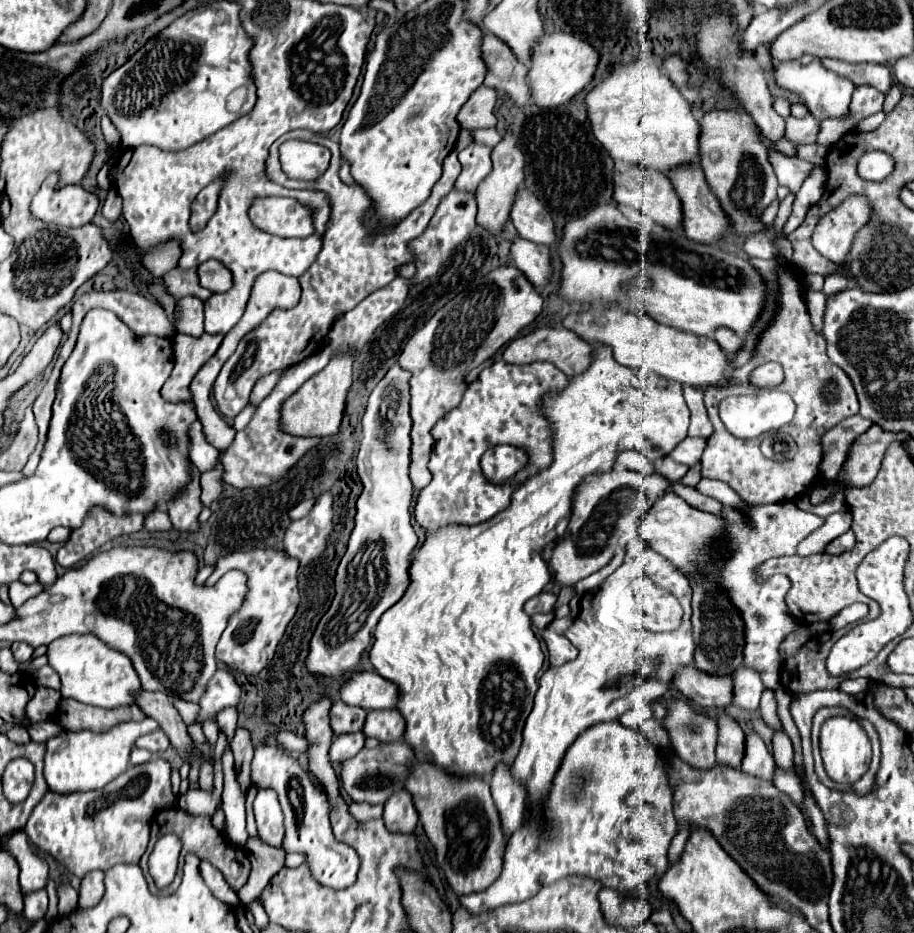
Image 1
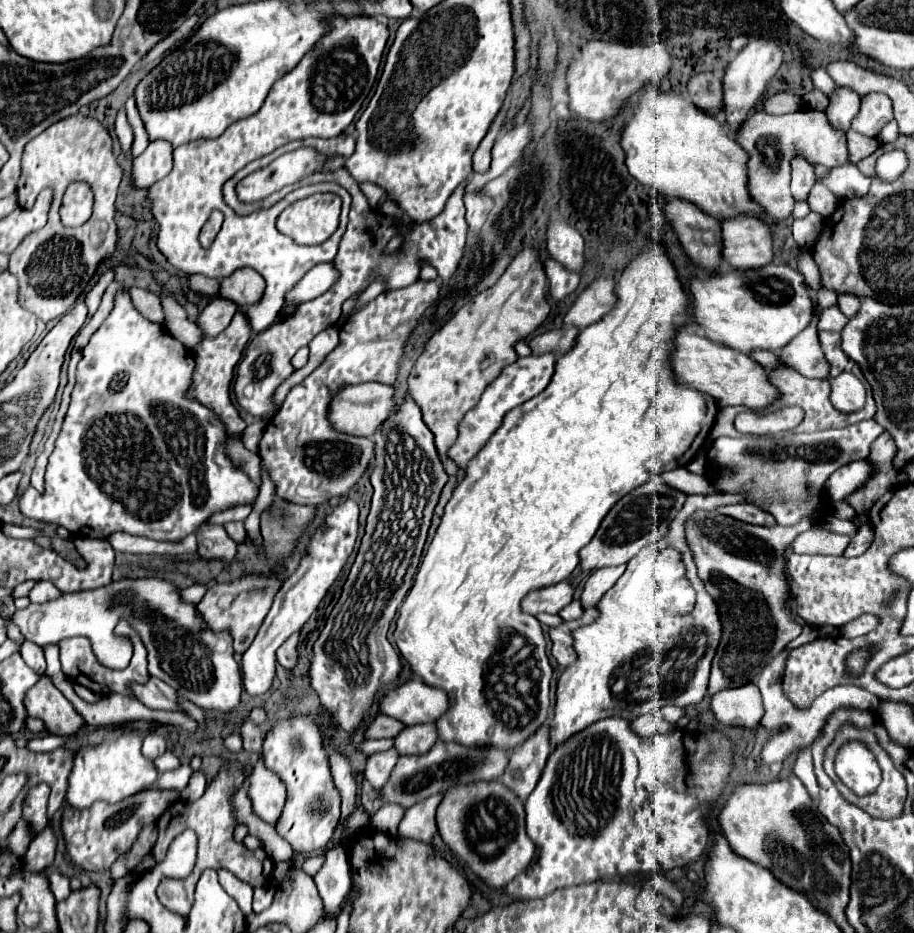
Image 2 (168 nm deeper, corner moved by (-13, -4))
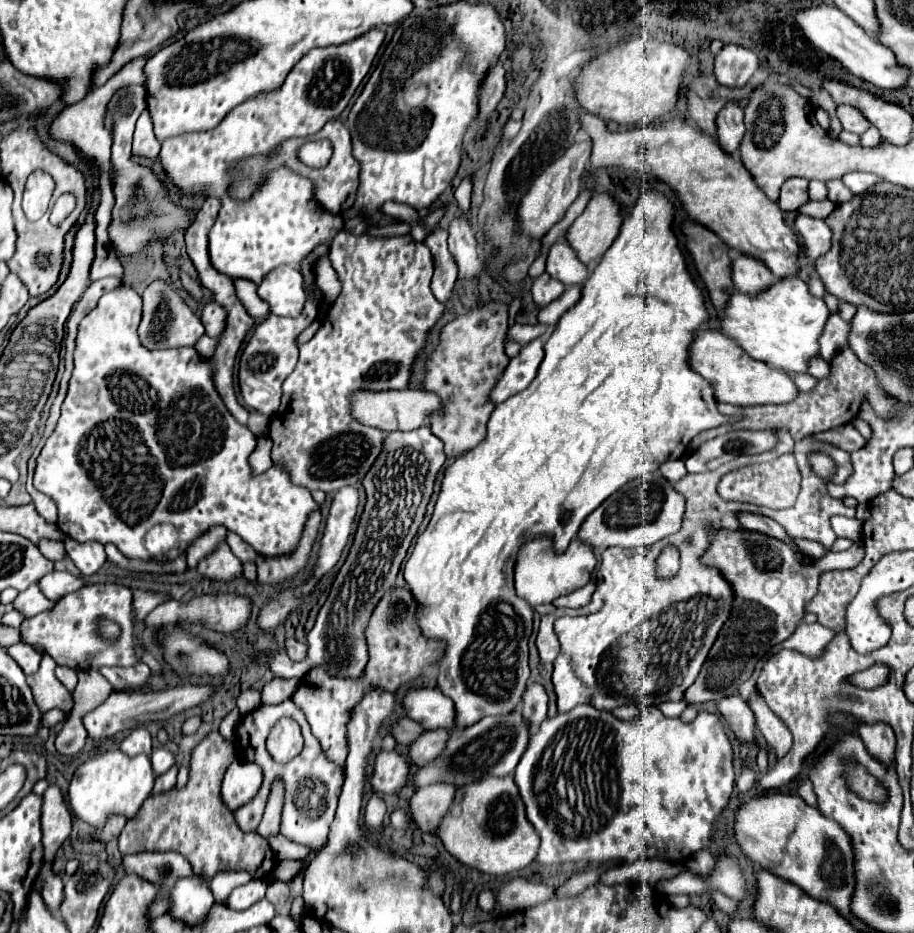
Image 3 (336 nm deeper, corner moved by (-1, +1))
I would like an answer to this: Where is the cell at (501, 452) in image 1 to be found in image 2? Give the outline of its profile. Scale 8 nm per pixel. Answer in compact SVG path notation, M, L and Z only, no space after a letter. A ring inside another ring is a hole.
M654 240L652 246L646 246L626 266L626 270L618 278L614 294L616 294L614 308L602 320L580 330L574 346L566 354L558 356L556 372L554 372L550 384L544 388L544 392L540 392L536 398L516 406L514 410L510 410L504 416L502 426L492 434L492 438L484 444L484 448L468 462L464 478L454 488L452 498L444 508L444 516L436 530L436 536L434 536L432 544L428 546L428 552L426 552L422 564L418 566L414 586L410 588L404 604L400 606L394 640L396 640L396 646L402 654L402 658L412 666L416 676L420 676L430 686L446 690L446 694L450 698L450 710L446 712L446 716L442 716L436 722L440 740L444 740L444 742L458 742L464 746L494 744L494 746L502 746L502 748L510 750L512 746L516 746L518 742L522 742L530 734L534 734L534 730L538 730L538 726L542 726L546 722L548 712L550 712L548 684L552 678L552 668L546 658L546 642L542 636L542 626L536 620L536 616L530 616L520 610L522 598L530 590L552 586L556 582L566 580L580 562L578 552L592 540L602 518L610 512L610 508L620 498L624 498L628 492L632 492L634 488L648 482L652 476L660 476L666 470L678 468L680 458L688 452L688 448L692 446L696 436L702 430L708 430L708 426L712 426L712 422L716 418L714 398L710 402L706 394L702 394L694 388L676 386L676 382L674 382L674 374L670 368L670 356L674 350L672 338L676 334L674 318L682 316L686 312L689 298L676 274L674 264L670 262L670 258L666 254L662 240Z

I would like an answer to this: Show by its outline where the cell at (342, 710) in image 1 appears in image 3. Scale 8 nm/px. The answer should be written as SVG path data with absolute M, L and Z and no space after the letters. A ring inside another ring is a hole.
M406 717L396 719L390 725L390 735L396 739L398 745L404 745L404 747L408 747L420 735L420 731L422 731L422 727L416 721L406 719Z

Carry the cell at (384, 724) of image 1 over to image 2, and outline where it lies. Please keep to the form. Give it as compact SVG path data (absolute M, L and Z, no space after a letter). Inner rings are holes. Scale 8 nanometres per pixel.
M422 724L422 726L410 726L398 738L394 738L396 750L404 756L422 756L426 754L434 744L438 742L438 730L436 724Z

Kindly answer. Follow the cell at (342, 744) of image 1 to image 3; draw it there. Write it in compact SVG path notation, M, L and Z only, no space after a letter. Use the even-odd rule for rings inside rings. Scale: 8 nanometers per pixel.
M380 751L374 759L374 773L370 777L370 785L376 793L396 793L400 787L406 787L410 779L410 767L402 755L396 751Z

